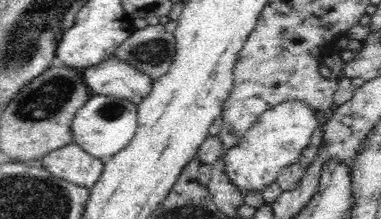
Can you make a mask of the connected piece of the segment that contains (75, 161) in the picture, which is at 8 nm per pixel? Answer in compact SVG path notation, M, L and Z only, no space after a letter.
M74 142L51 151L41 161L52 175L87 188L93 187L105 167L98 156L88 154Z

